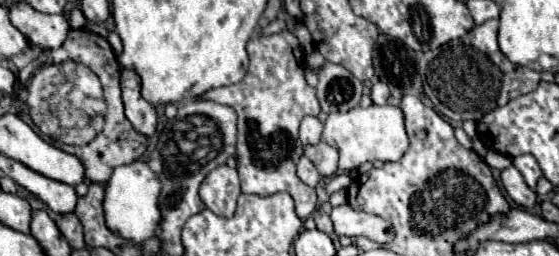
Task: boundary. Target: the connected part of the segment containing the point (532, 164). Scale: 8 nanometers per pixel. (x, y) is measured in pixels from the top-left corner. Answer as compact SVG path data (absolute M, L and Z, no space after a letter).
M523 154L523 156L513 158L513 166L521 172L521 176L523 176L525 182L527 182L527 186L529 186L531 190L535 190L537 180L541 178L541 168L539 168L537 160L535 160L531 154Z

